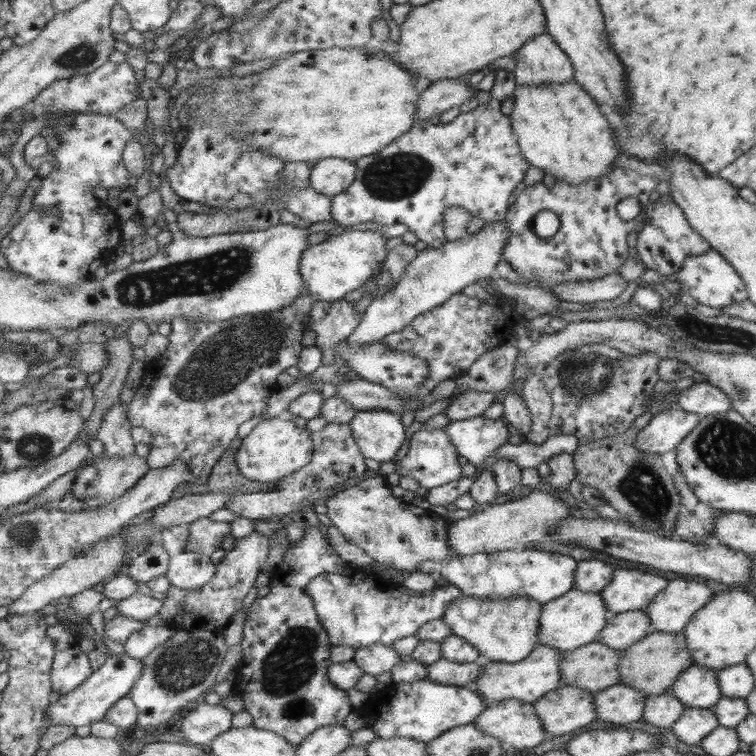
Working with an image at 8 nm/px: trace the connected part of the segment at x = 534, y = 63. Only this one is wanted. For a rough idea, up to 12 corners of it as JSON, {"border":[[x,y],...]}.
{"border":[[549,32],[513,55],[519,87],[575,79],[570,56]]}

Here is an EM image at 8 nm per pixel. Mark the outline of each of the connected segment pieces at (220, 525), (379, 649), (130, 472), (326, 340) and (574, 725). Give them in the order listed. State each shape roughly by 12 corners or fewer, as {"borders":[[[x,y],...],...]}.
{"borders":[[[200,518],[188,525],[187,551],[213,554],[231,522]],[[395,647],[357,649],[353,661],[366,673],[391,672],[405,660]],[[137,456],[97,457],[72,493],[87,509],[121,498],[151,469]],[[339,300],[313,324],[324,365],[355,333],[363,313]],[[565,685],[533,705],[547,734],[599,720],[594,691]]]}

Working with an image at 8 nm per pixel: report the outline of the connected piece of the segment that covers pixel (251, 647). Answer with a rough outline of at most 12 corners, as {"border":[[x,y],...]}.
{"border":[[321,529],[285,553],[242,630],[234,694],[297,746],[356,710],[306,592],[349,565]]}

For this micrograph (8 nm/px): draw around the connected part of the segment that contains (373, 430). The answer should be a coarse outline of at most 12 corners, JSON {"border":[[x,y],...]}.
{"border":[[363,410],[349,424],[361,452],[395,462],[401,413]]}

